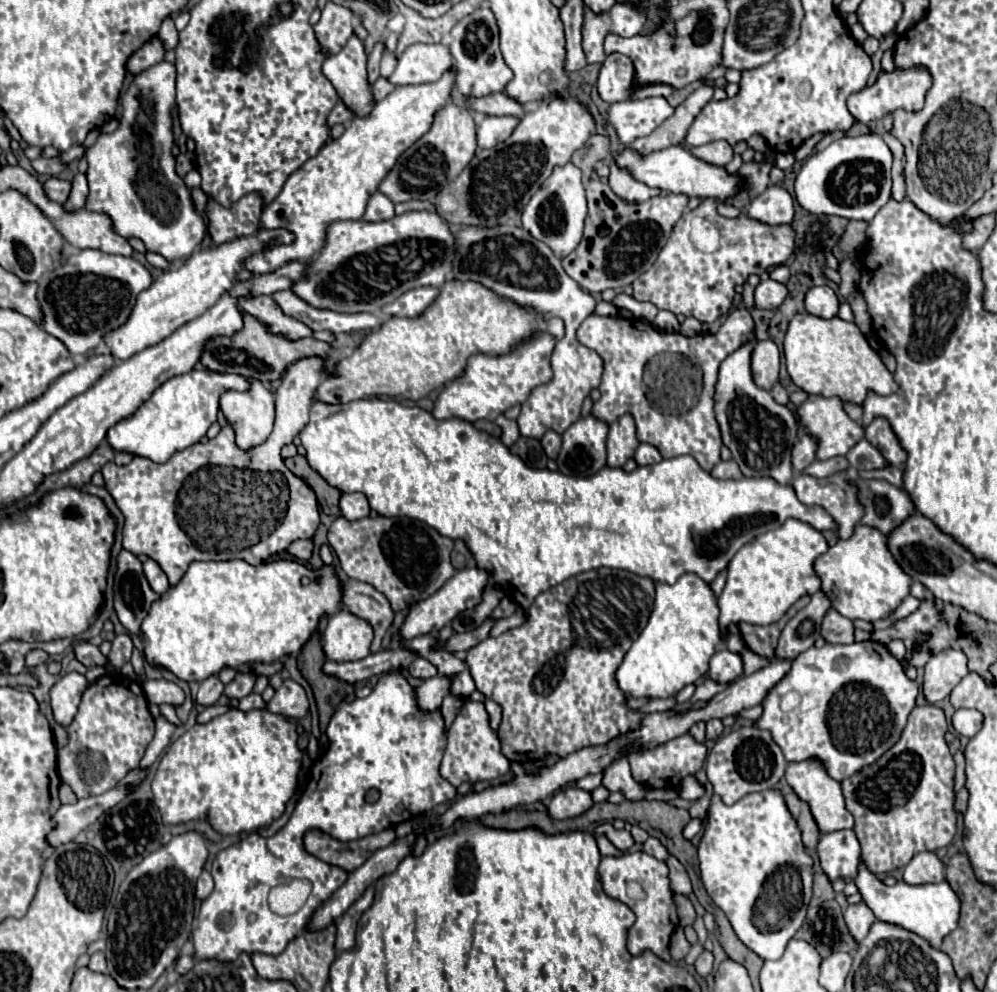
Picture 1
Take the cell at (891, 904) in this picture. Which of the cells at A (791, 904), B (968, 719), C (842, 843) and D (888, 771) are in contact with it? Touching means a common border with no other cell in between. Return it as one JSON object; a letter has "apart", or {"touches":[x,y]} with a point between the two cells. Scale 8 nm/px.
{"A":"apart","B":"apart","C":{"touches":[857,871]},"D":{"touches":[869,870]}}

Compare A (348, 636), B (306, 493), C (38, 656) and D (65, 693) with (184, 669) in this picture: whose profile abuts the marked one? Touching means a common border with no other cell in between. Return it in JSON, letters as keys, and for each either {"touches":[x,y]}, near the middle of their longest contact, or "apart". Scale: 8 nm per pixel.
{"A":{"touches":[337,612]},"B":{"touches":[216,560]},"C":"apart","D":"apart"}

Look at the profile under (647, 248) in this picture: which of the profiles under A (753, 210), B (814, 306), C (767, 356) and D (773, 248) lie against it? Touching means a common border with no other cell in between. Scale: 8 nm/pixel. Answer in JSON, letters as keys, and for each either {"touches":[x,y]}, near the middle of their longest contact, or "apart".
{"A":"apart","B":"apart","C":"apart","D":{"touches":[661,248]}}

